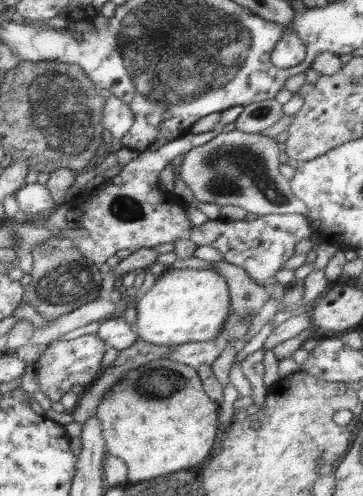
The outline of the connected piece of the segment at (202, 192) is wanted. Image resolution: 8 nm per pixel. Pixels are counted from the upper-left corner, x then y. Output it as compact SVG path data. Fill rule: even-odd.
M236 129L231 132L219 132L206 144L193 148L183 156L183 161L176 169L176 177L185 183L195 202L209 202L219 207L233 205L257 216L301 214L307 218L307 208L291 193L288 181L279 173L279 153L275 140L261 136L260 133L249 134Z

